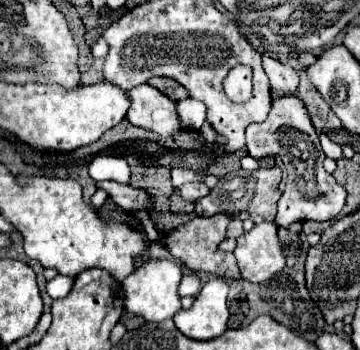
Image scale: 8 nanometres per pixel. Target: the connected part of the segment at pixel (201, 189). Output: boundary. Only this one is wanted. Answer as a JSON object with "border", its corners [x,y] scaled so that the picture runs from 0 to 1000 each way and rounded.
{"border":[[[528,520],[528,526],[506,526],[500,537],[500,554],[511,560],[517,577],[544,577],[556,571],[567,554],[583,549],[583,537],[567,526],[567,520]]]}

